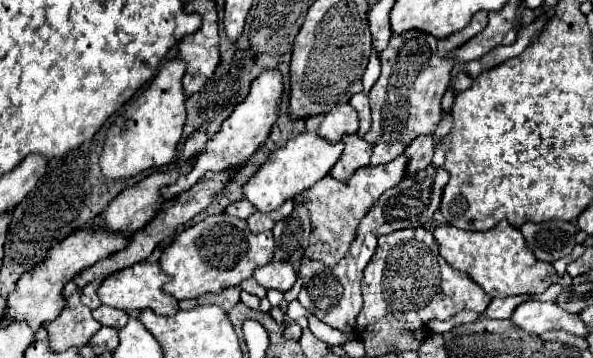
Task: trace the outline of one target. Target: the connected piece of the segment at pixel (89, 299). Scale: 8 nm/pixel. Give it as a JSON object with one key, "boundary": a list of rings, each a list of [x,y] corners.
{"boundary":[[[97,277],[97,279],[93,279],[91,283],[87,283],[87,285],[81,289],[81,301],[83,301],[89,309],[97,309],[97,307],[101,305],[101,301],[99,301],[99,297],[97,297],[97,289],[99,289],[101,281],[103,281],[103,277]]]}

